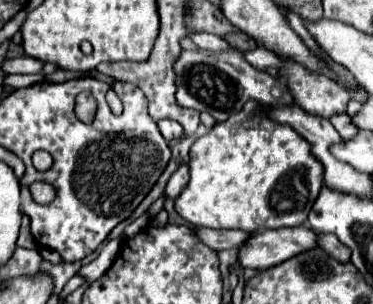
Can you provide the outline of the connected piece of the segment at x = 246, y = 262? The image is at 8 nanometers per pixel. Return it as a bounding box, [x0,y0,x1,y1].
[239,225,319,271]

